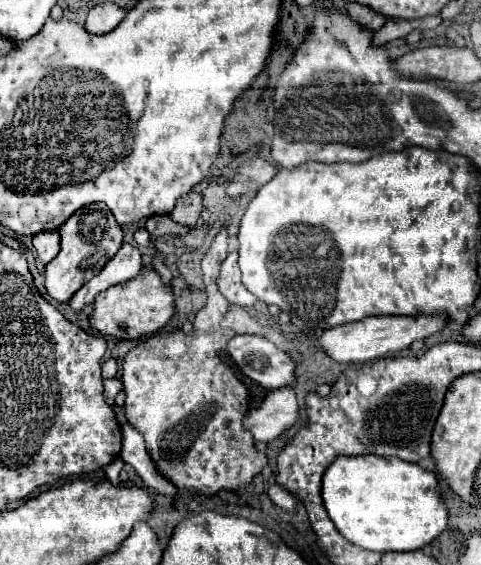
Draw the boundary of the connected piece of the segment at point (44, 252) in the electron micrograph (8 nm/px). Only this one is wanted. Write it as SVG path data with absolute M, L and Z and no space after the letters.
M42 231L32 237L32 243L34 243L34 249L38 251L40 261L46 265L56 257L60 249L60 235L58 231Z

